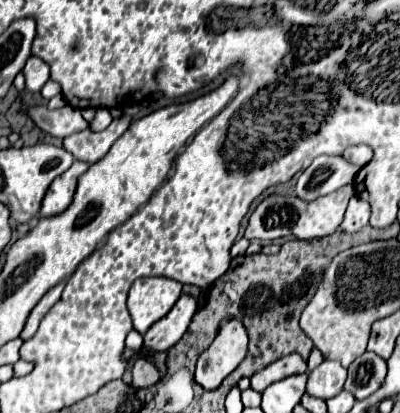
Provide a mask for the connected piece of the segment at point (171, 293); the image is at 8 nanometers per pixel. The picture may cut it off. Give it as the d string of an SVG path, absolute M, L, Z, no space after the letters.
M141 277L141 279L137 279L131 285L129 299L127 299L127 307L129 307L129 313L133 317L133 327L141 335L145 335L145 331L155 321L159 321L163 315L167 315L167 311L175 305L175 301L181 295L181 289L183 289L183 285L179 281L175 281L175 279L169 279L169 277Z

